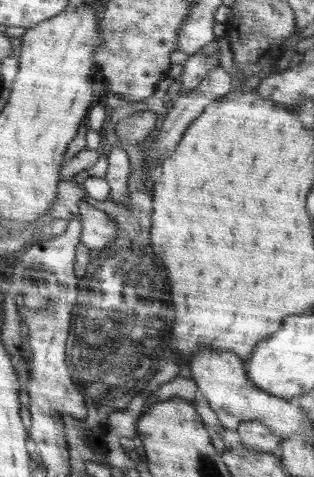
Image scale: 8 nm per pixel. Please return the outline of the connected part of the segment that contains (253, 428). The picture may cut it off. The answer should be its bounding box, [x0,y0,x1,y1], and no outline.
[236,419,285,454]

